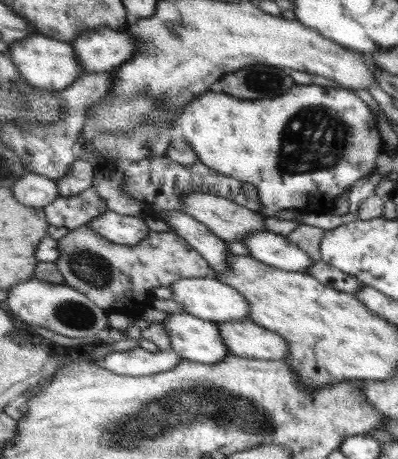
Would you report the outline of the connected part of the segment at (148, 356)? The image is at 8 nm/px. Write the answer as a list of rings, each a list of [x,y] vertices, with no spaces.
[[[136,347],[126,351],[114,351],[103,356],[99,365],[117,375],[142,376],[161,373],[175,367],[184,357],[172,349],[159,349],[149,352]]]

